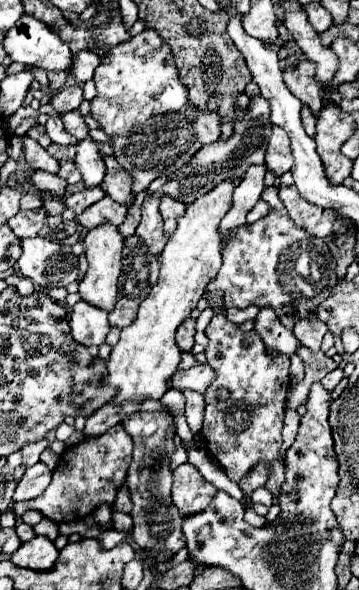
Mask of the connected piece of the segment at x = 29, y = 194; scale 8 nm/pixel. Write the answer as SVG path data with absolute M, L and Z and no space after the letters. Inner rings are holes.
M26 191L20 201L20 209L38 209L42 207L42 199L34 191Z

